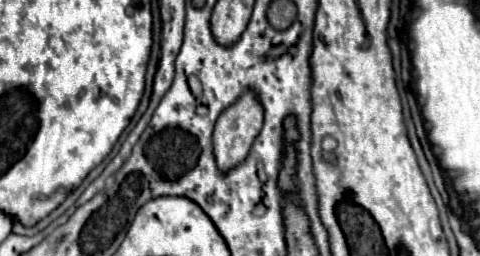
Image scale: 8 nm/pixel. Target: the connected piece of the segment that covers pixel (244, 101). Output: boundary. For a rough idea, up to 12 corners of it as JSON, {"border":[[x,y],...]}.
{"border":[[245,92],[223,110],[213,132],[217,168],[247,158],[263,108]]}

